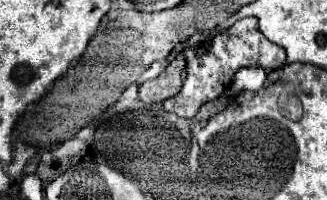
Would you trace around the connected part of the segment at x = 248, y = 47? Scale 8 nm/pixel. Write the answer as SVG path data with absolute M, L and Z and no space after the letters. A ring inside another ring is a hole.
M246 17L246 19L236 21L236 25L232 25L228 31L220 33L218 37L214 37L208 45L192 47L190 51L184 51L184 55L186 55L184 85L178 95L164 101L166 111L176 113L178 117L184 117L184 119L192 119L204 103L218 99L224 93L224 89L230 85L230 81L238 69L256 65L256 67L264 67L266 71L270 71L270 69L278 69L286 63L284 49L280 45L268 41L260 33L256 17Z

